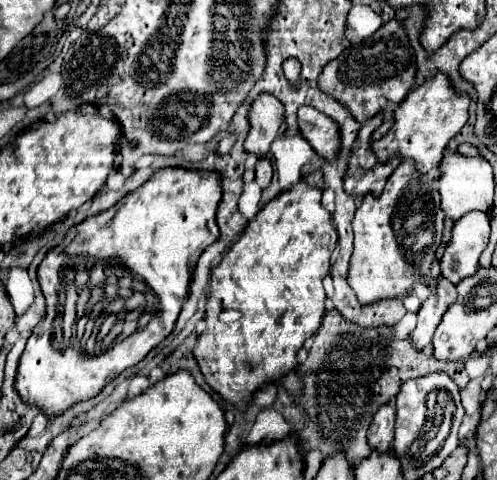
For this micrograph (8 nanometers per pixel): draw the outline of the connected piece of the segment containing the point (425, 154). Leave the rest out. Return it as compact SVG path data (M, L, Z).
M436 73L436 77L430 77L428 81L424 81L424 85L416 85L408 91L408 97L394 111L394 127L382 139L374 141L372 149L380 161L386 161L394 155L400 155L404 159L412 157L420 173L430 173L438 167L448 141L468 121L468 109L470 95L454 89L446 73Z

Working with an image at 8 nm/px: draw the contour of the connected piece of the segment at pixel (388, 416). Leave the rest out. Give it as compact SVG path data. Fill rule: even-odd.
M382 405L376 411L376 417L372 419L372 425L368 429L368 443L372 449L386 451L392 447L394 439L394 423L396 423L396 411L390 405Z

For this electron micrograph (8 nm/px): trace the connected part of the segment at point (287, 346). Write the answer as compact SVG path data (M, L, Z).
M304 177L294 187L290 187L288 191L282 191L278 197L268 201L268 205L264 205L264 209L258 211L256 219L246 225L240 239L230 247L230 251L222 257L218 267L212 271L210 285L208 285L210 287L210 297L208 297L208 303L206 303L206 317L204 317L206 319L206 331L198 337L198 343L194 347L194 355L198 359L198 365L200 365L200 371L202 371L204 379L206 379L206 383L214 391L218 391L224 399L232 401L240 409L244 409L248 405L248 401L252 399L252 393L256 389L260 389L264 383L278 381L284 373L294 369L296 367L296 351L304 345L304 341L308 337L312 337L320 329L320 323L322 323L320 319L324 317L324 299L326 299L322 279L330 269L330 255L332 255L332 251L336 247L336 241L338 241L338 233L336 233L336 229L332 225L332 215L322 205L322 193L324 193L322 189L310 185Z

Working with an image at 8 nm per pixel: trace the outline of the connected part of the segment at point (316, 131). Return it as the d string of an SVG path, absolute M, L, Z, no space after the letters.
M302 105L298 109L298 125L302 137L312 145L312 149L324 159L336 159L340 153L340 127L336 121L312 109L310 105Z

